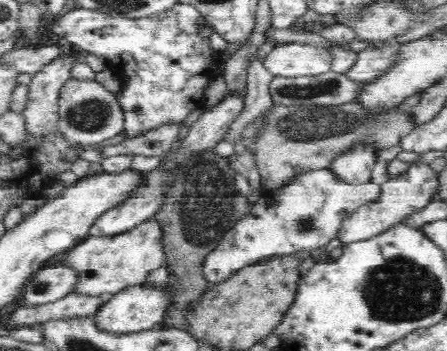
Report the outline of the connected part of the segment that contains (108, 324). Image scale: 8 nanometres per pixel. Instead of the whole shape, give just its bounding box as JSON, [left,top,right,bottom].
[93,285,171,335]

